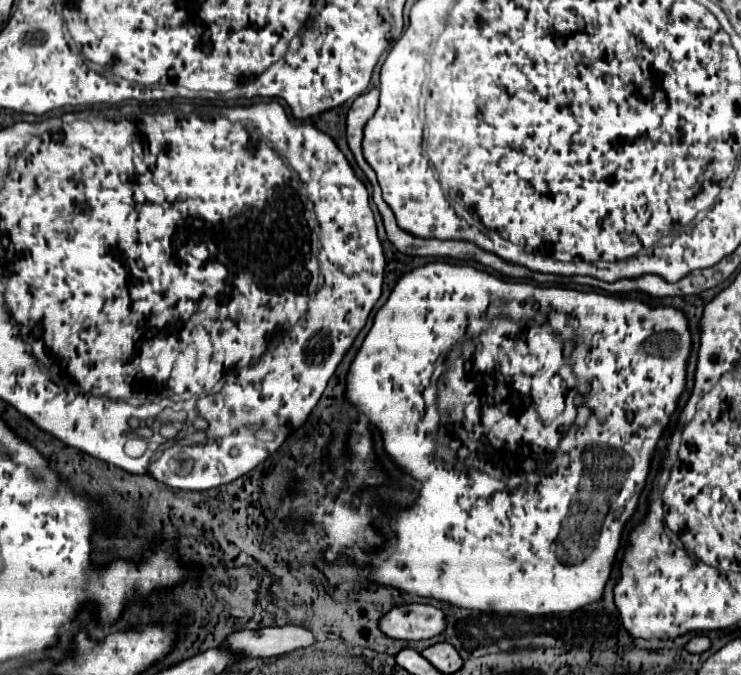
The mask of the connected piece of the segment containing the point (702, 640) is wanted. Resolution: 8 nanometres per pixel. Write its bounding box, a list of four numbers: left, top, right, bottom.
[686,636,710,654]

